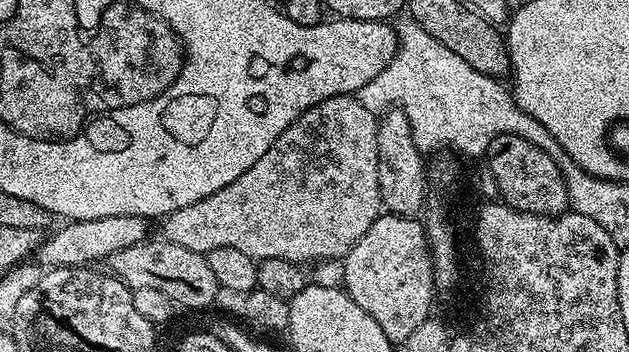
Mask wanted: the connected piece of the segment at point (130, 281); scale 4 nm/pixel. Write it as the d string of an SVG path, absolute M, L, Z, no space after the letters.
M149 239L134 247L126 247L126 251L118 251L110 259L110 272L131 290L145 285L156 286L188 305L202 305L209 298L216 301L218 297L214 271L210 271L207 256L190 251L190 247L178 247L173 241Z

